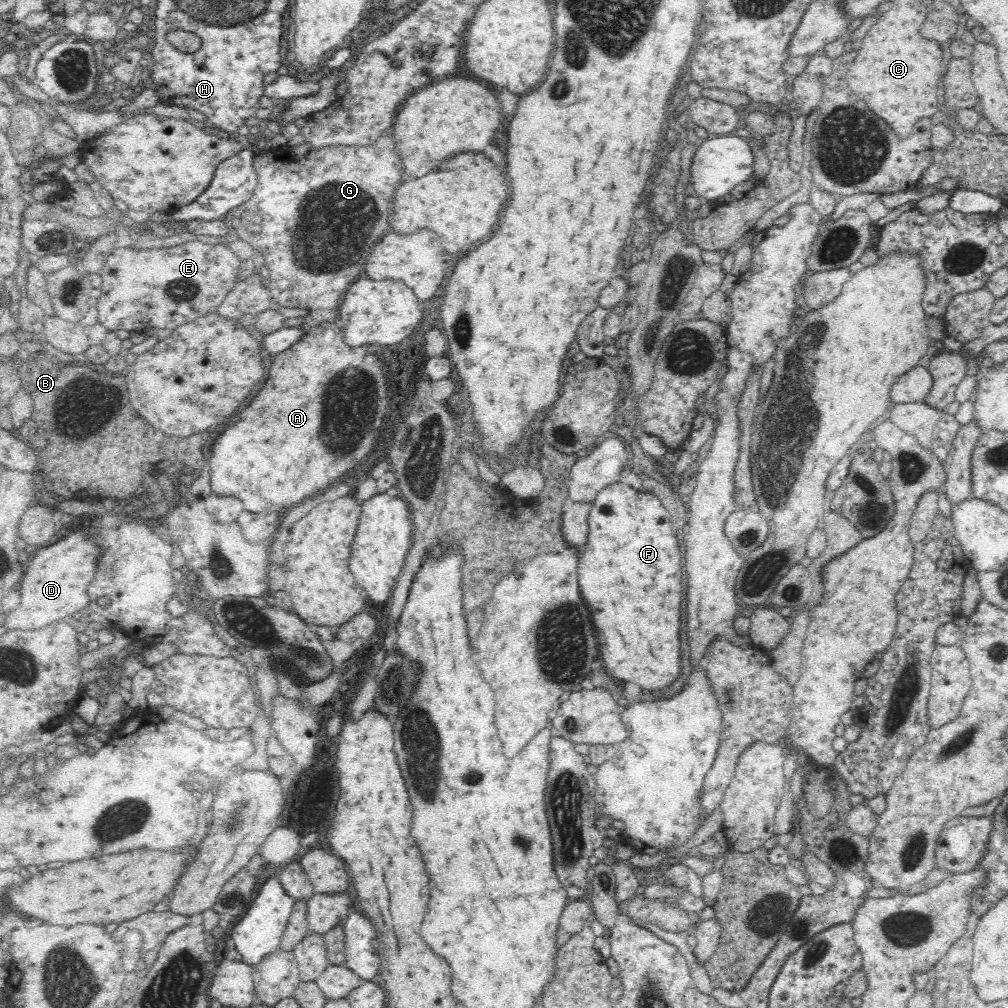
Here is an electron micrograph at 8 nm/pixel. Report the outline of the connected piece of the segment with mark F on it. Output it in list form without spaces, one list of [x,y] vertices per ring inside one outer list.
[[[616,482],[597,493],[588,514],[588,541],[579,552],[579,585],[584,600],[590,604],[600,656],[610,676],[620,682],[636,684],[646,692],[660,694],[682,676],[682,573],[683,558],[678,546],[679,534],[674,520],[679,512],[649,490],[640,492],[630,485]]]

